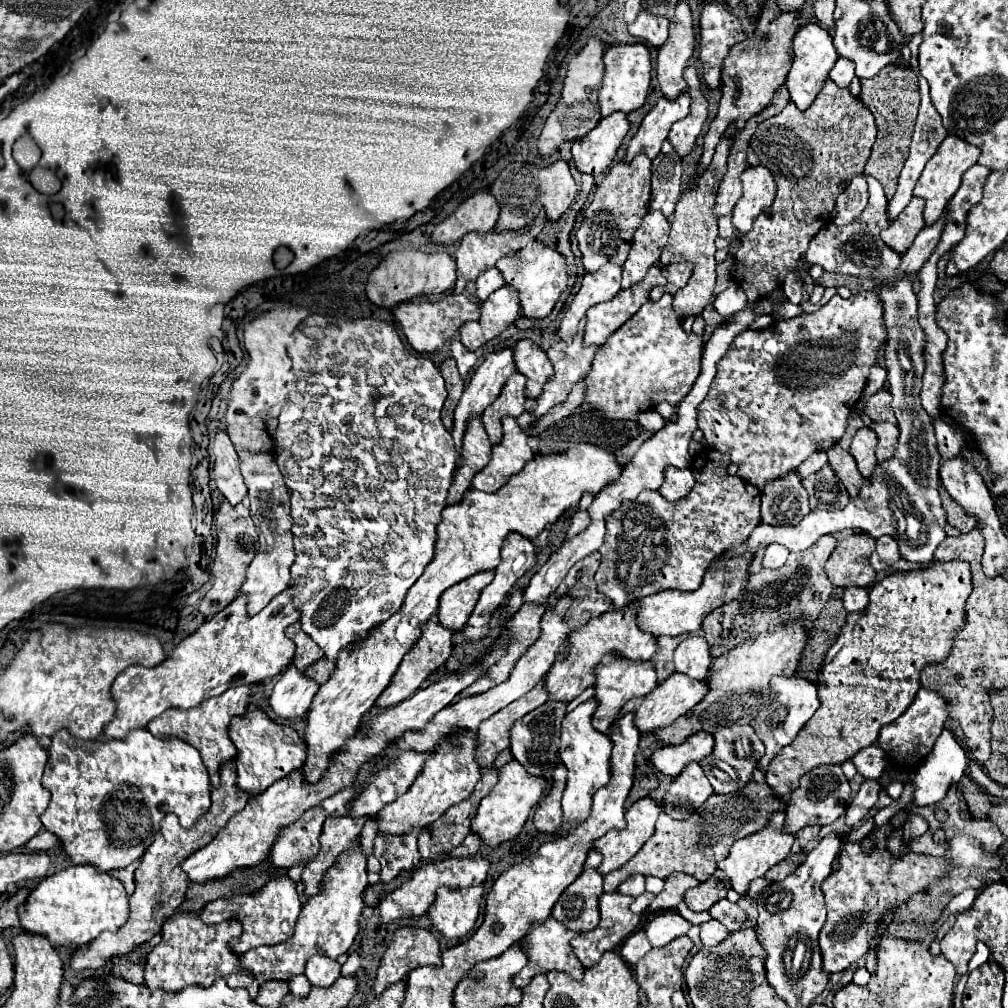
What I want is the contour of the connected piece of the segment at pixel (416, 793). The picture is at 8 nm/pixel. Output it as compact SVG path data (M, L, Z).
M454 732L452 736L444 738L432 758L428 758L424 764L424 770L420 772L420 778L416 778L414 786L410 786L404 794L400 794L400 798L376 814L378 832L402 836L416 826L426 828L428 824L436 822L450 806L456 806L468 798L480 780L480 768L476 766L476 744L476 734L472 732Z

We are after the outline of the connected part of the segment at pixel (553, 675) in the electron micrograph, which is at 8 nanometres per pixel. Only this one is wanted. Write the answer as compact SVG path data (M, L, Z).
M624 606L614 612L606 612L598 618L592 618L580 630L574 630L568 636L568 640L570 640L568 656L558 660L544 678L546 692L550 694L548 700L552 702L568 704L576 696L580 696L586 688L590 688L594 684L594 668L604 654L616 654L632 662L638 662L648 660L656 652L656 638L640 630L640 626L636 624L636 606Z

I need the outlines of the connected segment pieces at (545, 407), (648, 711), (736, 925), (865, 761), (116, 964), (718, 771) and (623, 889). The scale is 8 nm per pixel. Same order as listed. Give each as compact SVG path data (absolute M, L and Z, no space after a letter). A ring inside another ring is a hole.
M584 326L578 328L578 332L574 334L574 340L570 344L554 344L546 354L554 366L554 378L544 384L544 392L540 394L540 398L536 398L536 406L530 408L530 414L534 420L538 420L540 416L548 414L548 410L560 402L566 400L568 392L572 390L572 386L584 378L584 374L588 374L590 366L592 366L592 358L596 354L596 346L584 346L582 344L582 332Z
M674 672L660 686L656 686L656 690L652 690L650 694L626 702L624 710L620 712L620 716L624 716L626 712L632 712L634 714L634 726L640 730L640 734L654 734L656 730L670 726L678 716L682 716L690 708L694 708L706 696L706 692L708 692L706 680L696 682L696 680L690 680L688 676L684 676L680 672Z
M726 898L720 900L720 902L716 902L708 912L712 914L714 920L722 922L730 932L740 930L742 924L744 924L744 920L746 920L746 912L738 904L728 902Z
M876 744L858 752L852 758L852 762L854 762L858 774L864 776L866 780L878 780L886 770L886 754L880 752L880 748Z
M154 934L152 940L148 940L146 944L138 946L136 950L124 954L124 956L116 956L112 958L112 970L110 974L116 978L128 978L128 982L136 982L142 984L144 982L144 964L146 964L146 956L150 954L150 950L160 942L160 934Z
M740 724L718 730L714 734L714 738L716 738L716 746L714 746L712 754L702 758L698 764L702 766L706 778L712 784L716 794L732 794L732 790L738 790L740 786L748 784L754 768L758 766L758 760L764 754L764 744L754 734L752 726L740 726Z
M634 874L634 876L630 876L626 882L622 882L620 886L618 886L618 892L620 894L628 894L628 896L640 896L640 894L644 894L644 876L640 876L640 874Z

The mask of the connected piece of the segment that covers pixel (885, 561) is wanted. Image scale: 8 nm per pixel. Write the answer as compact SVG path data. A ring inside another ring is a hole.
M882 536L876 540L876 550L870 556L870 564L874 566L876 572L882 572L886 568L890 568L894 562L898 562L900 550L898 550L898 542L892 536Z

